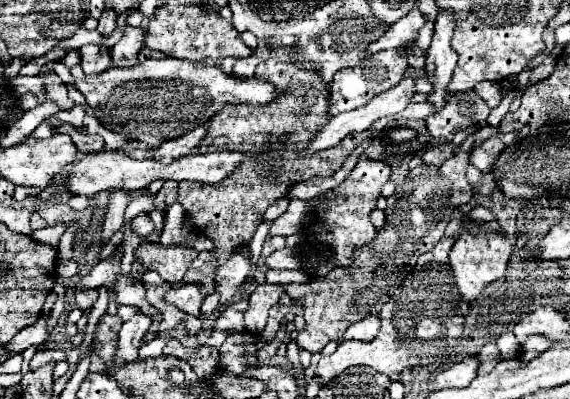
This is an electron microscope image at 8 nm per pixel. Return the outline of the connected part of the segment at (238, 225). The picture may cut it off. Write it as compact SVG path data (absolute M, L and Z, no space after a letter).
M268 59L264 63L260 63L256 67L256 79L260 81L268 81L278 89L278 97L272 103L266 105L230 105L226 103L226 107L222 107L212 119L210 119L210 127L208 133L204 137L204 141L200 143L198 151L200 153L212 153L212 151L240 151L242 155L246 155L248 159L238 165L226 179L222 179L220 183L208 185L208 183L199 183L191 181L181 181L178 183L178 199L186 211L186 215L192 219L192 223L200 229L198 233L204 233L208 237L212 237L216 241L216 255L218 255L218 265L222 265L238 247L244 247L250 243L256 227L264 221L264 213L266 209L278 201L280 197L286 197L290 191L290 183L298 183L304 179L310 179L314 175L320 177L332 177L344 163L344 155L340 147L332 147L320 153L314 153L312 157L304 157L300 153L300 149L306 149L314 137L314 123L312 117L320 115L320 125L318 129L322 129L328 121L330 121L330 87L328 83L322 83L320 73L316 69L302 69L298 67L298 63L294 61L280 61L280 59Z

